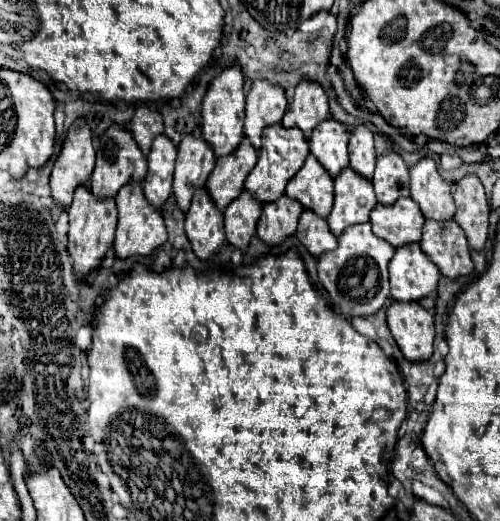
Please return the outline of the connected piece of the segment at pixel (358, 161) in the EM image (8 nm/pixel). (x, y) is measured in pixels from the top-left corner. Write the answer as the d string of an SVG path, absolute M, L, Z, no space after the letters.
M360 125L350 135L350 167L362 175L364 179L372 179L376 167L376 153L374 153L374 139L368 127Z

